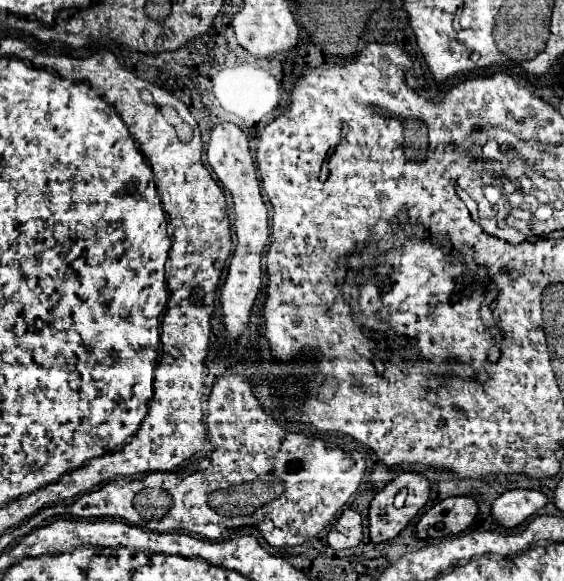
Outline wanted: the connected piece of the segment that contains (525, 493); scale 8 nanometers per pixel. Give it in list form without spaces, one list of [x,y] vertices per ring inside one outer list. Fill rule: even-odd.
[[[508,490],[492,504],[492,518],[502,528],[516,528],[534,516],[548,498],[536,490]]]

